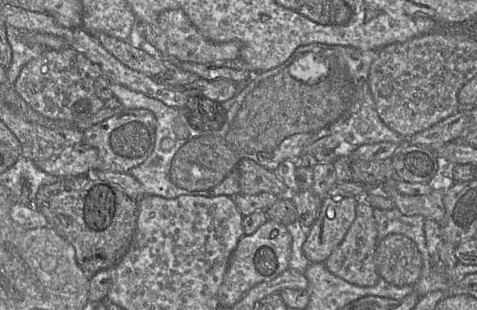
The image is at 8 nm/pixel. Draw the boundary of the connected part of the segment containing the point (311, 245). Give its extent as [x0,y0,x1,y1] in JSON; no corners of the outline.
[303,197,358,263]

